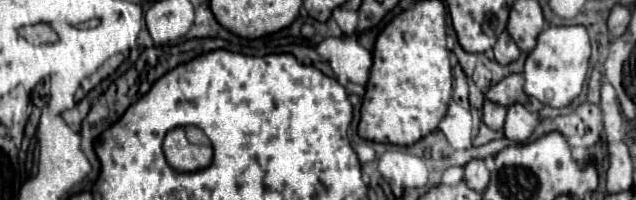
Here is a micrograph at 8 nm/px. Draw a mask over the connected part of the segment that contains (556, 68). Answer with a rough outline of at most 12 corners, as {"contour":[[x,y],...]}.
{"contour":[[583,25],[547,27],[525,59],[525,93],[567,107],[583,89]]}

